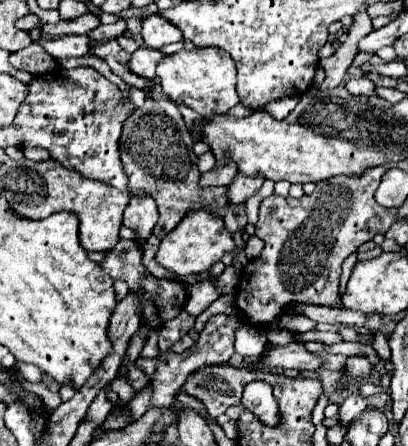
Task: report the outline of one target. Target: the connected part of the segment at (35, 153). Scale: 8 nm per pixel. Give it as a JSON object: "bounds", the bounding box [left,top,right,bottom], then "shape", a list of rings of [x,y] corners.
{"bounds":[22,147,50,161],"shape":[[[26,147],[26,149],[22,149],[22,153],[24,153],[24,157],[26,159],[30,159],[30,161],[46,161],[50,155],[48,155],[48,151],[46,149],[42,149],[42,147]]]}

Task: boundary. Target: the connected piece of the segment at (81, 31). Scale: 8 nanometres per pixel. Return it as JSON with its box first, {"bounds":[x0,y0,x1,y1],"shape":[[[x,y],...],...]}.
{"bounds":[41,13,100,37],"shape":[[[86,13],[72,21],[58,21],[55,24],[44,24],[41,27],[43,35],[50,37],[62,37],[62,35],[86,35],[88,31],[96,29],[100,25],[100,17],[96,13]]]}

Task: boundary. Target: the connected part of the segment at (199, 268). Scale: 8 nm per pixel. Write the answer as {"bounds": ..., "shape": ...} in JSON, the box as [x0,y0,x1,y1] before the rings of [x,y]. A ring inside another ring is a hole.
{"bounds":[156,211,236,277],"shape":[[[194,211],[194,213],[188,213],[188,217],[184,217],[184,221],[180,221],[180,225],[162,239],[160,249],[156,253],[156,261],[164,269],[176,273],[178,277],[192,275],[192,273],[198,275],[208,271],[214,263],[222,259],[226,251],[232,251],[234,247],[236,243],[232,239],[232,233],[224,227],[224,221],[220,221],[218,217],[212,217],[210,213]]]}

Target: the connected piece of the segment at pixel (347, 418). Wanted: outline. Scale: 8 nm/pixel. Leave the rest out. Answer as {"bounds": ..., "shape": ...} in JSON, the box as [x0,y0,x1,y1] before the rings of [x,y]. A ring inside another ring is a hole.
{"bounds":[340,393,368,425],"shape":[[[358,393],[348,395],[348,397],[344,399],[344,403],[340,405],[340,421],[342,421],[344,425],[348,425],[348,423],[350,423],[354,417],[358,417],[366,407],[368,407],[366,397],[362,397],[362,395],[358,395]]]}

